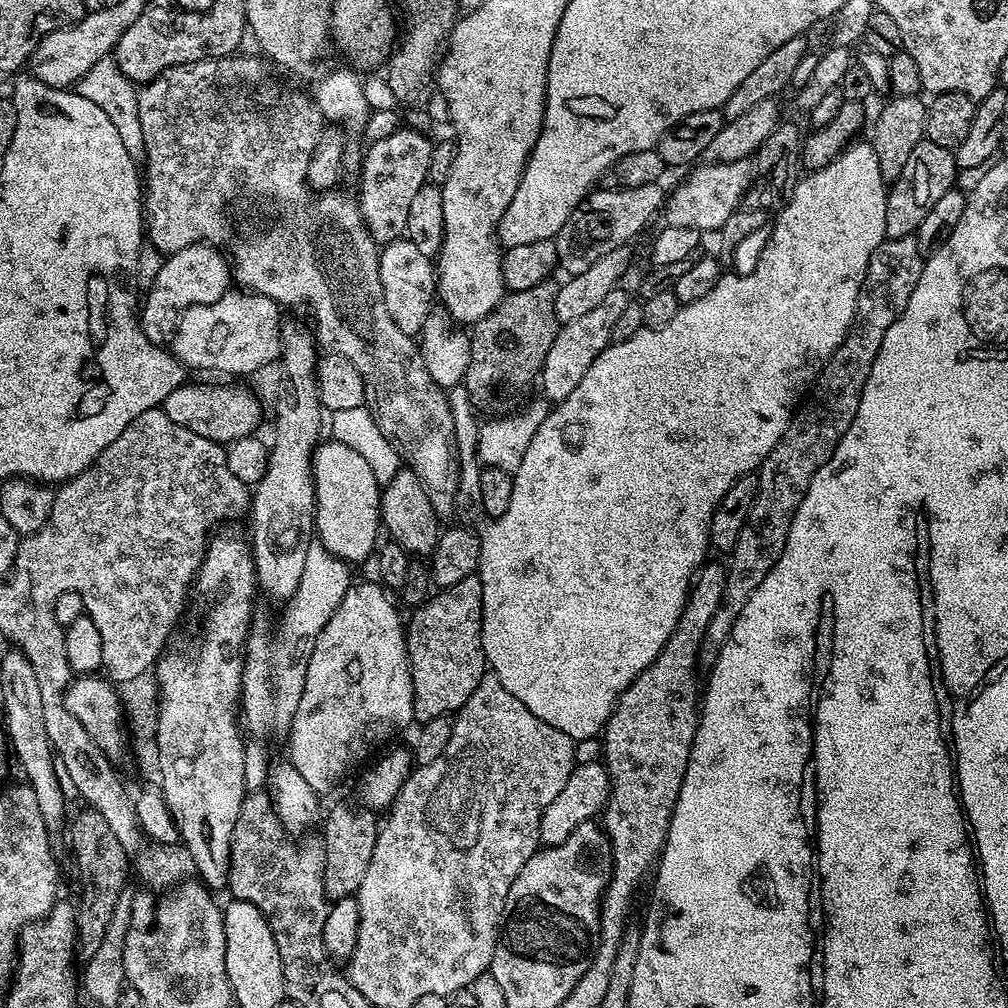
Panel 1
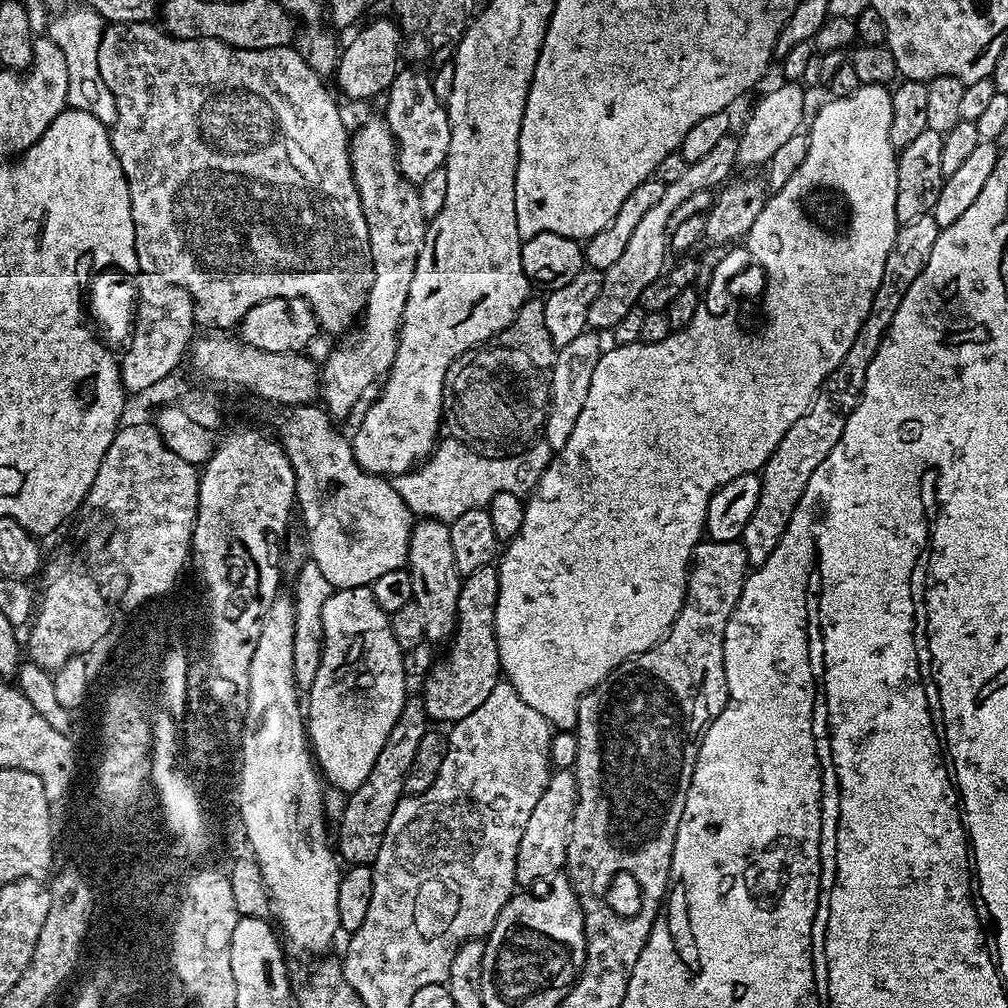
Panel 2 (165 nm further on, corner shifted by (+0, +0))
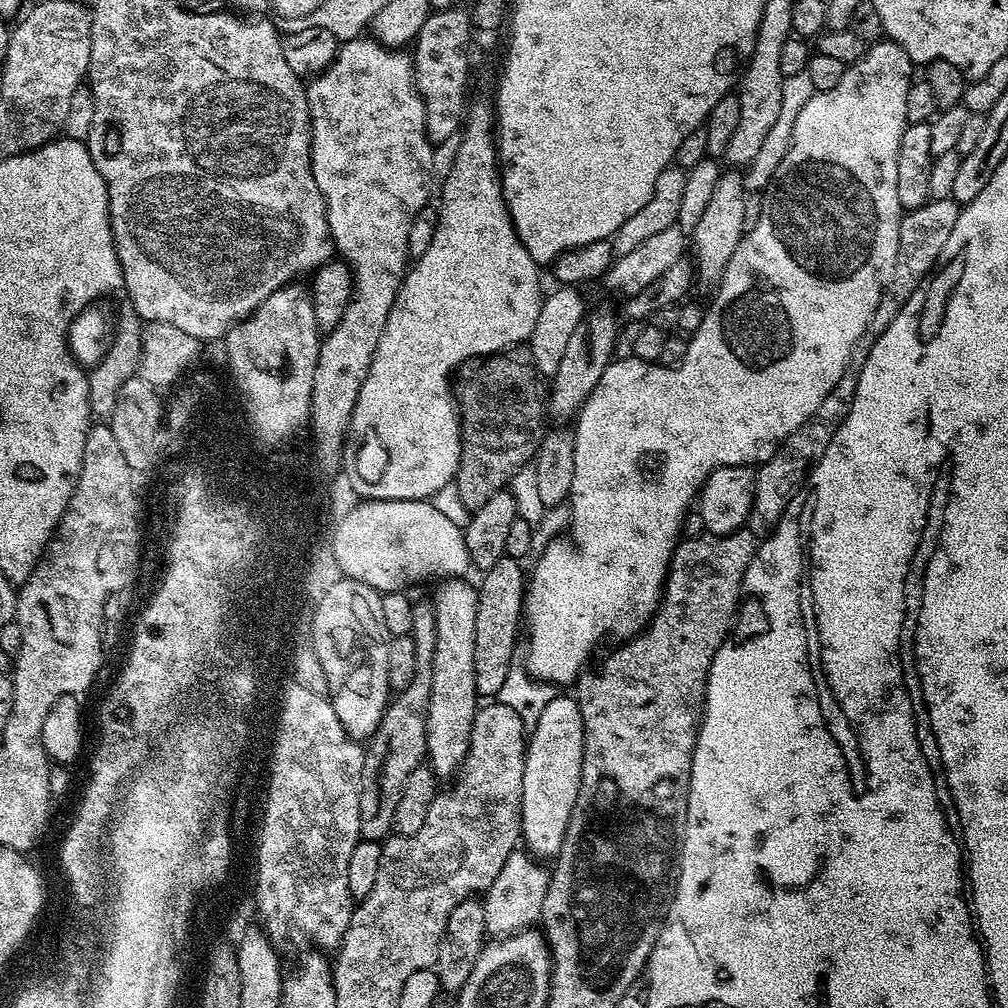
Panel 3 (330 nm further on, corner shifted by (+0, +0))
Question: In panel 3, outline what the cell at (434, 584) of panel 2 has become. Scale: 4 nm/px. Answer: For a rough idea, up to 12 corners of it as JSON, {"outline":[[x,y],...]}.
{"outline":[[444,578],[434,610],[427,759],[455,777],[478,711],[477,589]]}

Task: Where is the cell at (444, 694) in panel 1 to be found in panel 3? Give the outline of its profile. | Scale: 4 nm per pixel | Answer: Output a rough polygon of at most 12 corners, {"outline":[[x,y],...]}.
{"outline":[[526,568],[479,577],[476,695],[499,697],[522,632]]}

